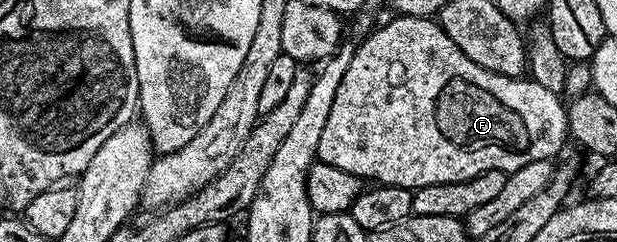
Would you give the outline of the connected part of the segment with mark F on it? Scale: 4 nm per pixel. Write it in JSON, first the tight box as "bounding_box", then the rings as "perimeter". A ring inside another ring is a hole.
{"bounding_box":[317,16,568,190],"perimeter":[[[394,16],[387,26],[379,28],[375,34],[370,34],[361,43],[357,43],[352,64],[348,64],[348,72],[344,72],[344,80],[340,80],[340,88],[336,88],[336,100],[332,100],[332,112],[328,112],[328,120],[324,123],[324,133],[320,136],[320,148],[317,161],[332,164],[332,168],[340,168],[344,172],[352,172],[358,178],[369,180],[374,184],[384,186],[399,186],[405,190],[419,190],[428,184],[448,184],[472,180],[489,170],[502,170],[511,175],[515,170],[524,168],[524,164],[532,164],[532,160],[551,161],[554,153],[568,142],[566,128],[566,106],[557,94],[548,92],[540,84],[529,77],[509,78],[503,74],[492,72],[464,56],[437,21],[430,18],[407,18]]]}

